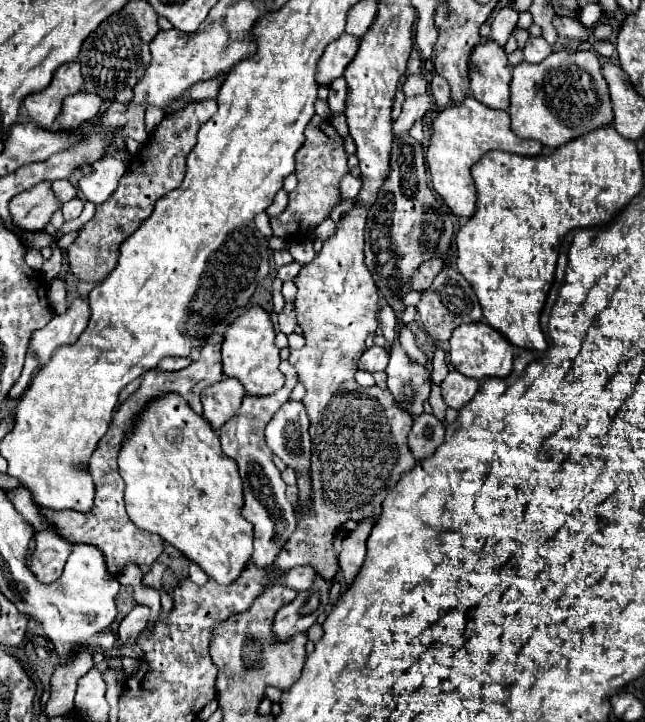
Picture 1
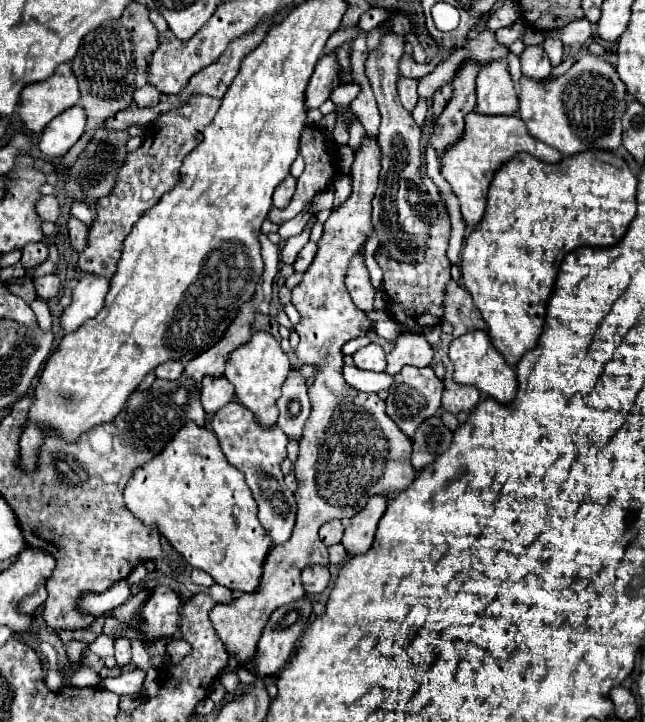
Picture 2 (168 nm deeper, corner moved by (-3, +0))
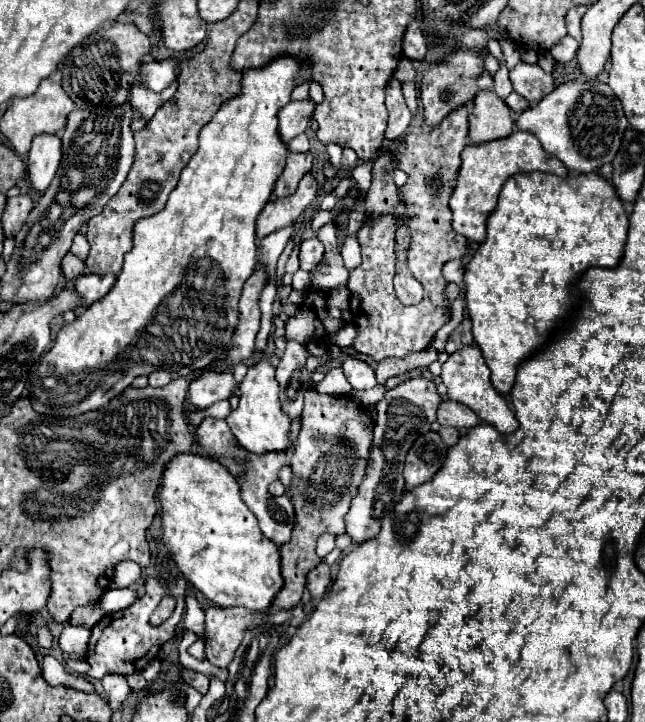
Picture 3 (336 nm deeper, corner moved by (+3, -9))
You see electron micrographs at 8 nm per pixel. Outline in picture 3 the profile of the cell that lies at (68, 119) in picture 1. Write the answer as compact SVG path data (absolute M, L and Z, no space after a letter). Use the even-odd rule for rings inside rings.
M40 134L32 142L32 150L28 154L28 180L34 190L44 192L62 160L62 140L56 134Z

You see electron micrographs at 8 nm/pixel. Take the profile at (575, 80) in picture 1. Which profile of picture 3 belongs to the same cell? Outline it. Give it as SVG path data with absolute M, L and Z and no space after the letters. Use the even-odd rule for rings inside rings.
M590 80L566 82L554 88L548 96L544 96L544 100L524 110L518 116L516 126L532 132L540 140L542 148L556 156L568 170L596 172L600 166L614 160L628 122L612 88L598 80Z

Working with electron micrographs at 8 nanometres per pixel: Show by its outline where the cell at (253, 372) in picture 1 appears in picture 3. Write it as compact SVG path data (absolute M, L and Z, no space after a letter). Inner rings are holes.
M258 362L248 368L248 374L240 384L238 408L230 410L226 422L236 440L250 452L264 454L270 450L288 450L290 418L286 418L286 414L280 410L278 382L274 378L274 366L270 362Z

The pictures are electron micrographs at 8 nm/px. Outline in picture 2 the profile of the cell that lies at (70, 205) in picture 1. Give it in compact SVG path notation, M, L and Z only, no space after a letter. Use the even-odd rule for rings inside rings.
M70 217L68 221L68 237L70 237L70 245L76 253L80 253L82 249L86 249L86 239L88 239L88 229L84 227L84 223L80 223L78 219Z

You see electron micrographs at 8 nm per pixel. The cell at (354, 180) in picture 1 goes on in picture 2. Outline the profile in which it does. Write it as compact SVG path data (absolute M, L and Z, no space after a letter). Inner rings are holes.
M344 175L340 181L334 183L336 185L336 197L334 197L334 209L338 209L348 197L350 197L350 177Z

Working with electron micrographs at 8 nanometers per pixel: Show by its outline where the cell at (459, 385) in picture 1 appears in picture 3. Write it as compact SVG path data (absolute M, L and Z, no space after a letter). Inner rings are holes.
M444 400L438 408L438 422L442 426L454 426L454 428L472 428L480 422L476 412L472 412L466 404Z

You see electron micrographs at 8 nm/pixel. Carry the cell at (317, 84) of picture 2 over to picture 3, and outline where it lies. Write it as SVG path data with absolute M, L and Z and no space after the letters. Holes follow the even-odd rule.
M294 100L290 104L286 104L278 114L280 120L280 138L284 142L290 142L294 136L302 134L308 128L308 122L314 114L314 100Z

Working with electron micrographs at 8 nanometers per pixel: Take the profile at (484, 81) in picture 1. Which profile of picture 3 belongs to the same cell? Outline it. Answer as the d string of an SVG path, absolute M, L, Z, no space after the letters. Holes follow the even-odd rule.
M482 90L474 98L470 114L470 140L474 144L498 140L514 130L510 108L492 90Z

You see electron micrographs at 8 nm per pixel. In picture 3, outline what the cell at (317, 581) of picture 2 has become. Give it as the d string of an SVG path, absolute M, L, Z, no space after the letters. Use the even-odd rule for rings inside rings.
M320 562L312 572L308 572L306 588L314 600L320 600L330 584L330 568L326 562Z

